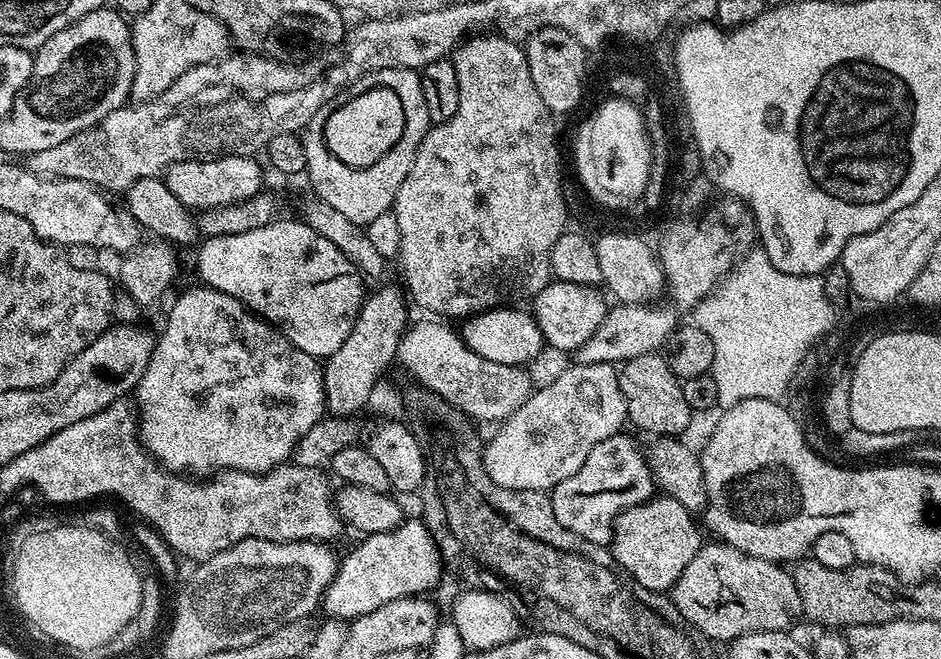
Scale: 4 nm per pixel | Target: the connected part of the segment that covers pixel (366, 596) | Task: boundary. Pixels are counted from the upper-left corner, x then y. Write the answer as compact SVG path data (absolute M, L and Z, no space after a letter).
M408 518L401 519L400 525L394 530L386 530L385 532L374 532L363 537L364 540L348 557L339 561L336 577L330 582L330 586L324 592L324 599L322 601L322 608L325 608L327 615L334 619L340 619L345 622L357 620L359 616L370 614L374 610L378 610L378 606L386 606L386 602L394 602L400 600L403 596L420 596L421 594L428 594L428 591L435 586L440 580L440 568L442 569L442 561L440 558L440 551L436 549L434 538L430 534L430 530L424 525L423 519L416 518L416 520L408 520Z

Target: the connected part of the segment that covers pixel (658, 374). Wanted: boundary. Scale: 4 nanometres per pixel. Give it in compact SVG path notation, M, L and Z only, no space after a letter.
M659 351L625 360L618 372L620 389L628 403L628 420L636 428L649 432L652 438L683 437L692 424L693 410L686 404L680 379L670 370Z

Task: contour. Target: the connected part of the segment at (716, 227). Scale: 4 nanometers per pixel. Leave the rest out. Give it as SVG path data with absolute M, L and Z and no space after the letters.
M724 198L717 208L711 208L700 214L705 216L697 220L680 220L670 225L668 233L660 240L660 248L658 244L658 259L664 272L667 295L672 295L673 302L680 308L695 309L758 240L756 219L741 200Z

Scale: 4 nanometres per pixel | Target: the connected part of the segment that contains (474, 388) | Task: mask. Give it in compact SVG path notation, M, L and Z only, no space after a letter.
M424 318L411 325L400 337L396 360L417 385L441 396L454 407L461 408L473 421L503 422L525 404L534 391L527 367L519 364L499 364L482 358L468 348L463 335L440 318Z

